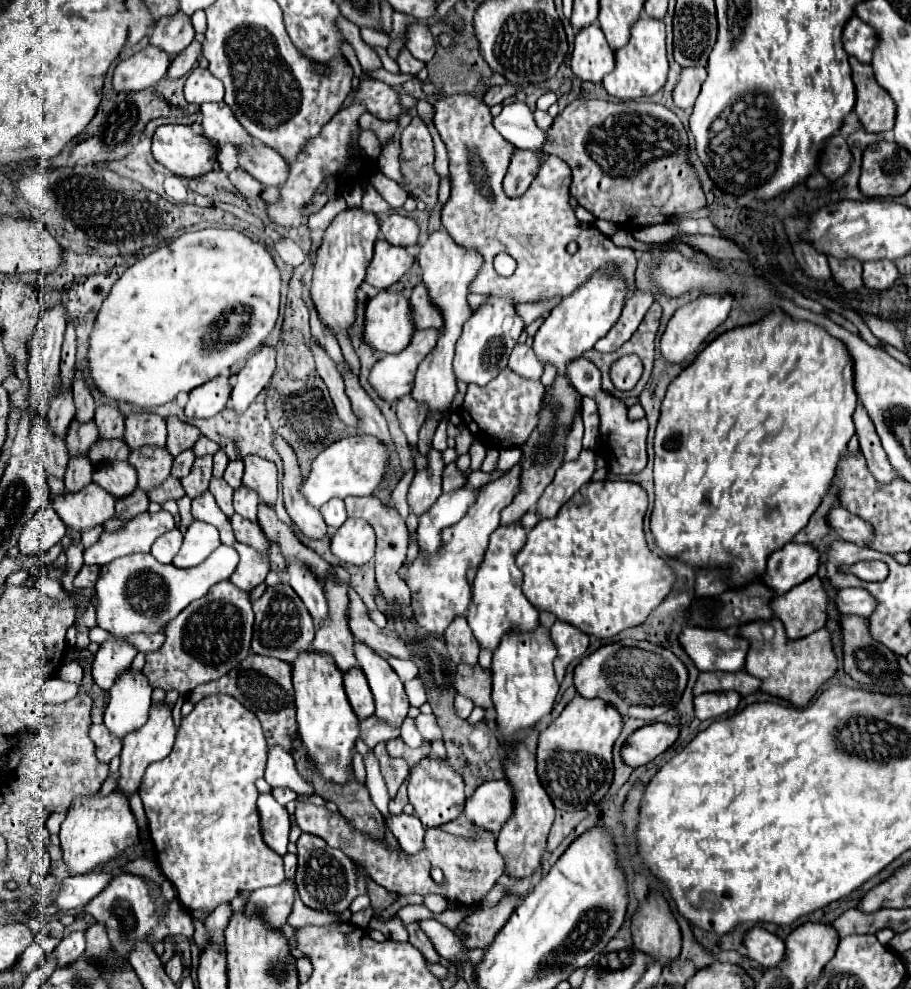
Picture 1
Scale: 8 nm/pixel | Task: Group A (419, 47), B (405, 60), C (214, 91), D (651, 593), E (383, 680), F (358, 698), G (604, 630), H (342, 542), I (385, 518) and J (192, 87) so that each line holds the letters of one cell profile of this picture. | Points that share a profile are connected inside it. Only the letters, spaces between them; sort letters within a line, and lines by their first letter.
A
B
C J
D G
E
F
H
I

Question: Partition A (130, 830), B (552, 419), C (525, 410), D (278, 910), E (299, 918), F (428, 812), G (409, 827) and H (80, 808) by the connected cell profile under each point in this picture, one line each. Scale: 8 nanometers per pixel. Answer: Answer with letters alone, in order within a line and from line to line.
A H
B
C
D
E
F
G

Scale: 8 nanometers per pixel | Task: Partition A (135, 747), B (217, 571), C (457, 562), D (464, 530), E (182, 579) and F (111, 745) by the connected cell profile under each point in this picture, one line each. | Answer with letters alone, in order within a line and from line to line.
A
B E
C D
F

